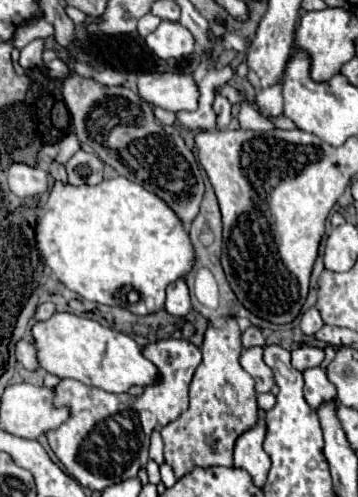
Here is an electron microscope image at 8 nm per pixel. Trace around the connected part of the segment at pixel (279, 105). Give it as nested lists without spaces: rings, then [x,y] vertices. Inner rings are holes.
[[[281,82],[267,88],[267,90],[261,90],[257,96],[255,96],[259,108],[263,110],[265,116],[279,116],[283,112],[283,98],[281,98]]]

